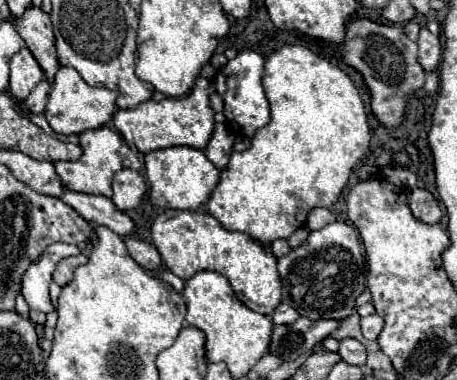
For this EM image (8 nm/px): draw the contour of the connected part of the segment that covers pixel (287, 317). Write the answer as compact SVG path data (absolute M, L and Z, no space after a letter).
M281 302L281 304L277 306L277 310L271 314L271 320L273 320L275 324L293 324L297 318L299 318L297 310L291 308L287 302Z

